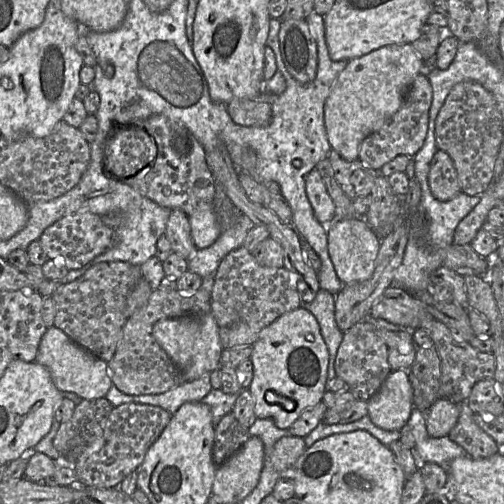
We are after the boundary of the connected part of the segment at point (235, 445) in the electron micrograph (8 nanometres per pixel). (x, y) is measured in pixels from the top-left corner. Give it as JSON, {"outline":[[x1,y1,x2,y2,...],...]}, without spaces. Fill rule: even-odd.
{"outline":[[232,412,225,414,215,428,212,449,215,464,218,466,227,461,250,436,249,429,242,425]]}

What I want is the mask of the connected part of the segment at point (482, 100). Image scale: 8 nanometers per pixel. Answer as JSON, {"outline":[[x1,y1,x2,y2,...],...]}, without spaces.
{"outline":[[474,81,456,84,437,115,435,142,437,149,445,151,452,159,461,190,466,195,482,195,493,183,495,161,502,141,502,117,492,94]]}

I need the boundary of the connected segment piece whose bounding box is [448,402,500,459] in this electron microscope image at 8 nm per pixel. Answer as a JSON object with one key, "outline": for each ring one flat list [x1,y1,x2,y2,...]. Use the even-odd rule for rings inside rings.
{"outline":[[467,402,459,405,460,415,457,424,449,433,449,438,460,445,472,458,488,458,500,450,495,440,482,430,474,421,474,412]]}

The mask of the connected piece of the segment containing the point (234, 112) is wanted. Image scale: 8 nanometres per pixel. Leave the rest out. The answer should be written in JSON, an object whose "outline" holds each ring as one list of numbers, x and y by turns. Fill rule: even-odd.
{"outline":[[234,98,226,104,226,110,240,126,266,126,272,117,272,105,257,99]]}

